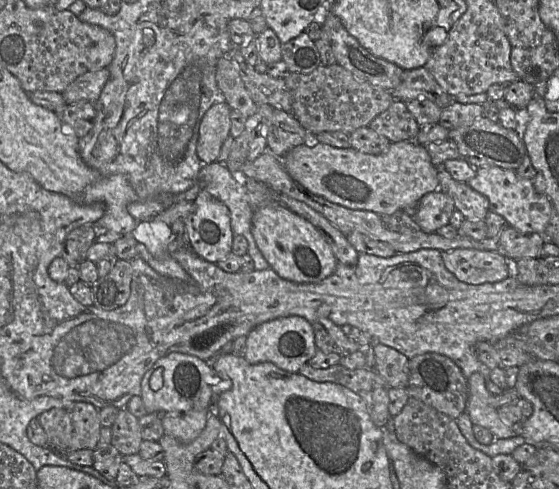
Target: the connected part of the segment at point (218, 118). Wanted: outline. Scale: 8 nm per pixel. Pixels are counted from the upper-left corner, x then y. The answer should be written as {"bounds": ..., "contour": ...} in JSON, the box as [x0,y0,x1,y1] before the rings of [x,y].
{"bounds":[196,102,231,165],"contour":[[[218,102],[202,117],[196,152],[203,165],[218,161],[221,147],[230,135],[231,110],[226,102]]]}

